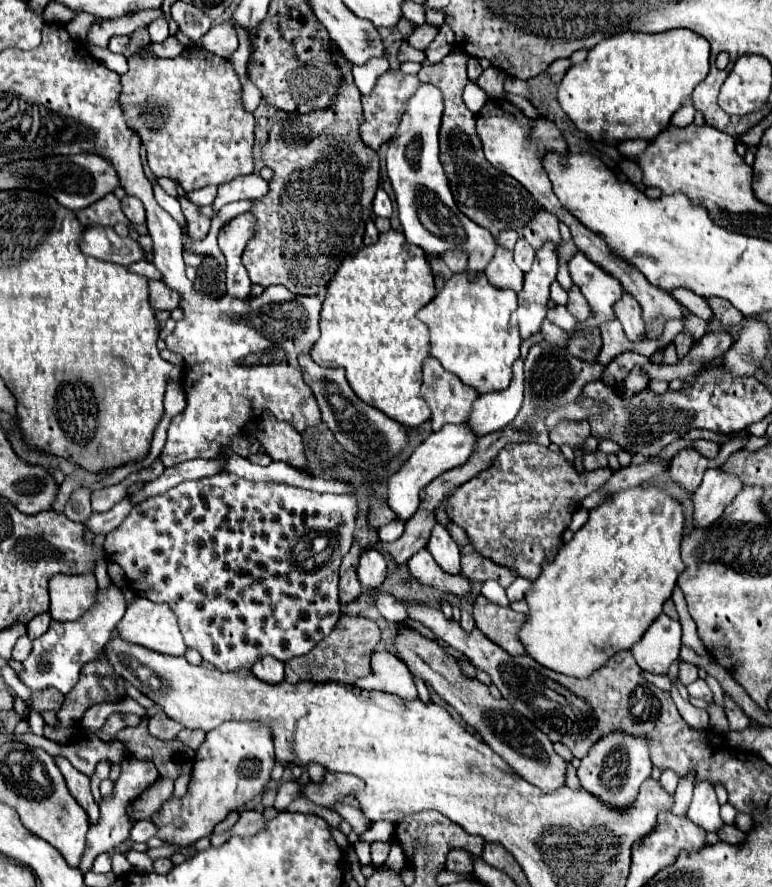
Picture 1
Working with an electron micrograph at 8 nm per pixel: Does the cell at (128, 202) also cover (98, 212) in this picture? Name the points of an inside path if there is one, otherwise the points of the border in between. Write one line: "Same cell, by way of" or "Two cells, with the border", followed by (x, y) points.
Two cells, with the border (121, 200), (122, 211), (124, 211), (124, 215), (126, 215), (130, 223), (133, 223), (134, 225), (146, 224)

